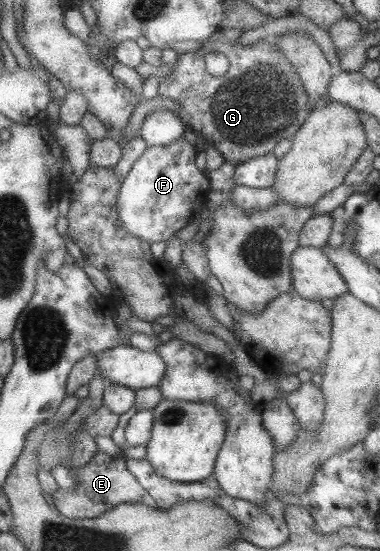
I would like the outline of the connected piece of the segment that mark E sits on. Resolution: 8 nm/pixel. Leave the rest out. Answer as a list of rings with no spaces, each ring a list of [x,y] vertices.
[[[95,448],[92,451],[92,456],[93,458],[85,466],[72,468],[75,471],[72,489],[57,487],[53,492],[53,506],[59,515],[67,518],[95,518],[122,503],[141,504],[158,509],[155,500],[127,471],[125,457],[114,458]]]

